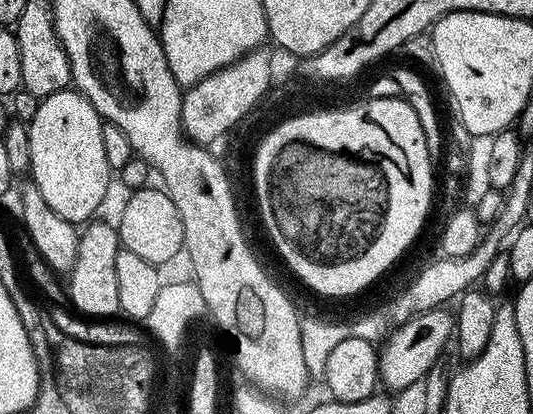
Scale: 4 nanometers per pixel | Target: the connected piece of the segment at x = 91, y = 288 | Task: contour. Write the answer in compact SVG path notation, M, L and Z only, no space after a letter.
M100 219L92 220L84 226L80 234L78 254L74 266L69 270L67 279L67 297L76 309L99 318L119 313L120 300L117 294L116 255L121 248L118 230Z

